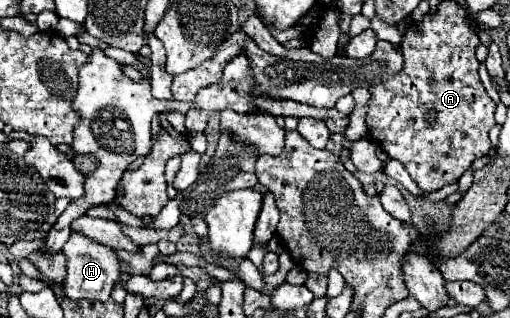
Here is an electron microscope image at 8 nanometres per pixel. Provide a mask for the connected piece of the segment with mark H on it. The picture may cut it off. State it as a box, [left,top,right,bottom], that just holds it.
[63,232,119,302]

